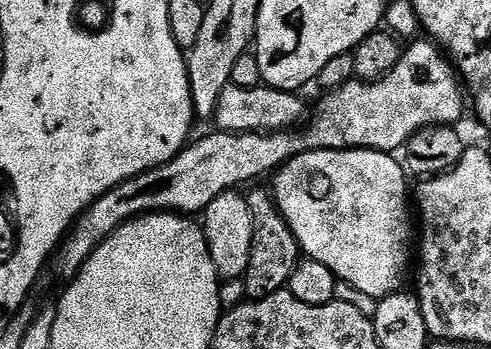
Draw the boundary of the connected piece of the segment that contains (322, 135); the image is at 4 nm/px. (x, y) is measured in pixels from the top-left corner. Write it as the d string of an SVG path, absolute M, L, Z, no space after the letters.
M422 39L414 40L412 44L410 44L414 45L411 46L410 49L408 46L408 48L406 48L404 52L402 52L401 58L399 59L399 63L395 63L395 71L391 71L391 75L387 75L379 81L359 81L356 79L352 79L346 82L345 85L342 85L341 88L326 92L323 96L325 98L323 98L322 101L319 102L317 105L317 114L314 115L313 122L311 122L311 117L311 120L308 122L308 124L306 124L304 128L302 128L300 131L282 131L280 133L222 133L220 131L212 131L213 133L207 134L206 137L201 137L198 139L198 141L196 138L196 140L194 140L192 143L186 145L185 148L181 150L180 155L178 155L175 159L171 159L170 161L168 161L166 165L160 165L159 167L155 167L151 171L147 171L143 175L127 179L119 187L115 187L111 191L107 191L107 195L103 195L102 197L100 197L100 199L97 200L97 202L95 202L95 204L93 204L92 207L85 210L85 212L77 218L75 226L73 227L72 231L68 234L68 237L63 243L63 247L58 248L55 254L55 260L52 262L52 265L54 264L53 269L55 272L57 272L58 279L61 280L62 283L68 283L72 281L73 278L76 277L77 272L79 272L79 270L82 269L82 267L84 267L86 259L89 258L89 256L91 256L92 253L95 252L97 248L99 248L99 246L104 241L106 241L107 238L109 238L110 235L115 232L115 230L117 230L117 228L119 228L120 225L126 225L126 223L128 221L133 220L134 217L144 217L146 213L175 213L178 215L204 214L205 208L208 207L208 205L210 205L215 199L219 199L219 195L223 195L224 193L236 190L238 187L248 186L250 183L253 183L248 183L248 181L253 181L256 179L256 177L267 176L266 178L268 178L270 175L276 174L277 170L280 169L281 166L288 163L293 157L298 157L300 153L310 153L311 151L315 151L316 149L344 149L348 147L351 149L376 149L378 153L387 153L393 155L398 152L396 149L404 150L406 146L408 146L409 140L411 140L416 133L434 127L456 126L458 124L456 121L459 120L460 117L463 116L465 113L465 97L463 94L461 94L460 83L457 82L457 80L459 80L459 77L458 74L455 72L455 66L453 62L449 60L448 56L446 56L446 54L442 52L442 50L438 48L438 46L434 44L432 40L421 40Z

